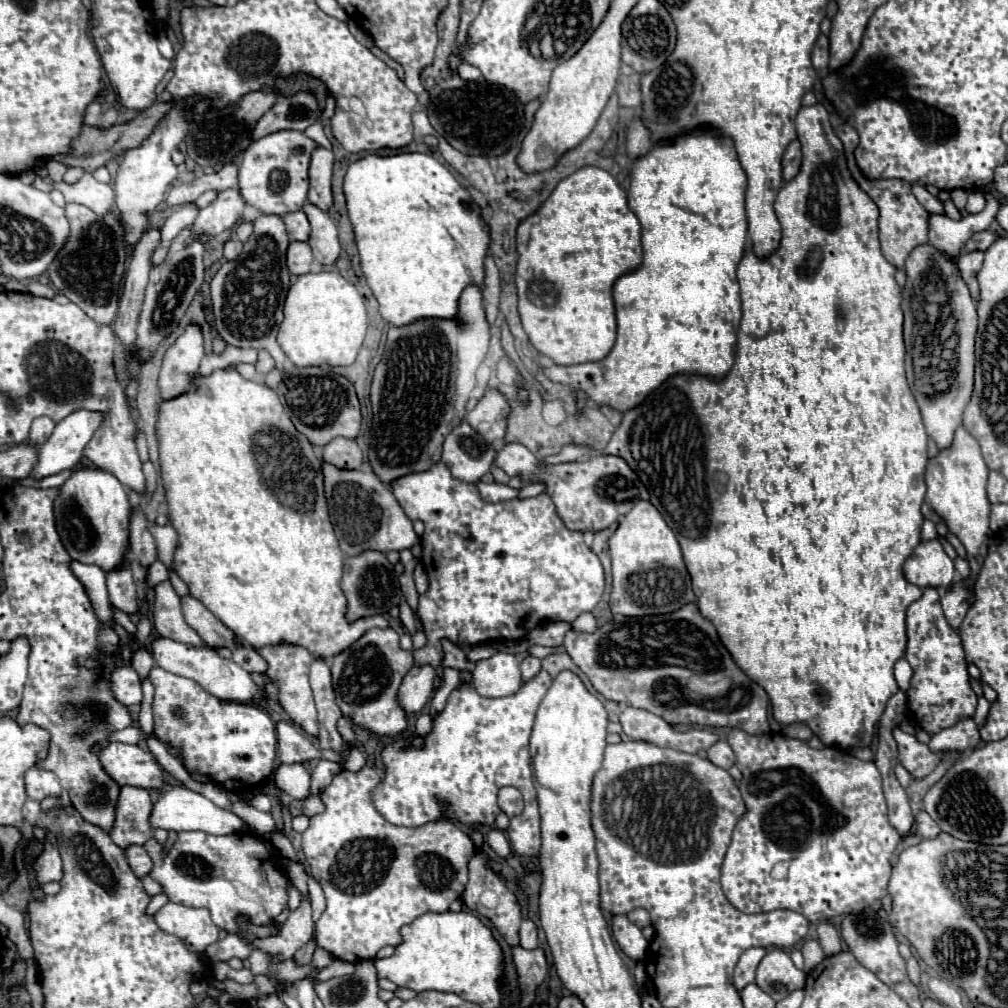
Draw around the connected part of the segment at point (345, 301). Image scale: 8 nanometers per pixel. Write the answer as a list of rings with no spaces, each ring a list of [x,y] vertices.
[[[339,272],[317,274],[303,274],[291,284],[277,342],[287,358],[299,368],[321,366],[325,362],[327,366],[351,366],[361,350],[367,330],[367,312],[363,298],[351,282],[339,276]]]

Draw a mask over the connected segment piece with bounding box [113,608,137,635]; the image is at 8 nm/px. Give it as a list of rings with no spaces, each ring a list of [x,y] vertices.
[[[113,608],[113,622],[115,622],[115,624],[119,624],[119,626],[124,627],[132,635],[135,635],[137,632],[137,628],[135,624],[131,622],[129,614],[125,614],[125,612],[117,610],[117,608]]]

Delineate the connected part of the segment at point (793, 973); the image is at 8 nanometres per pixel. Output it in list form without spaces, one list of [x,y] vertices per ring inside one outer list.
[[[771,948],[757,968],[755,984],[765,990],[773,1000],[787,998],[795,988],[803,988],[805,972],[797,970],[789,954],[779,948]]]

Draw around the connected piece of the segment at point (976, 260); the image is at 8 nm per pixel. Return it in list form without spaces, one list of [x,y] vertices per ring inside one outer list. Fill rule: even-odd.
[[[965,252],[957,260],[957,268],[961,272],[961,278],[971,290],[973,300],[979,300],[979,286],[977,286],[977,272],[983,264],[983,252]]]

